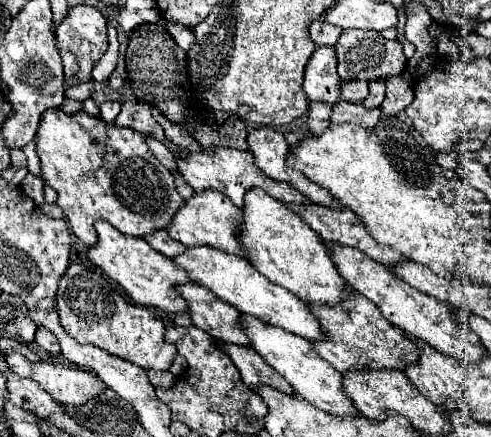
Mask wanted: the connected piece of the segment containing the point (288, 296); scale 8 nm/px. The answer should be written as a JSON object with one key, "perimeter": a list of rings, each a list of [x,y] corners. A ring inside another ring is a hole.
{"perimeter":[[[196,246],[186,248],[182,254],[172,258],[176,266],[186,270],[188,278],[196,282],[198,286],[204,286],[212,290],[218,298],[230,302],[234,308],[238,308],[244,314],[252,314],[268,324],[280,326],[286,332],[298,334],[306,340],[318,340],[322,338],[322,328],[316,322],[316,318],[310,314],[304,300],[288,292],[286,288],[280,288],[278,284],[272,284],[266,276],[262,276],[250,262],[236,254],[224,254],[224,250],[212,248],[212,246]]]}

